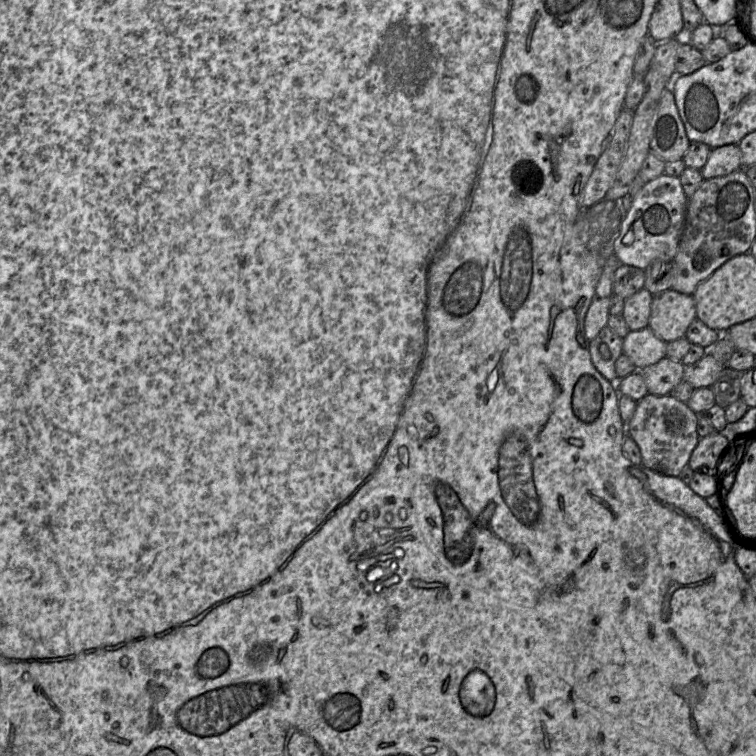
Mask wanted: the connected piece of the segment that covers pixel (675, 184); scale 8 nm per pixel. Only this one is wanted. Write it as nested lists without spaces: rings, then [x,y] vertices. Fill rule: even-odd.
[[[663,173],[646,183],[633,197],[613,242],[613,251],[620,264],[645,270],[654,260],[671,262],[677,254],[684,230],[688,200],[679,177]],[[629,230],[634,233],[634,241],[625,245],[622,239]]]

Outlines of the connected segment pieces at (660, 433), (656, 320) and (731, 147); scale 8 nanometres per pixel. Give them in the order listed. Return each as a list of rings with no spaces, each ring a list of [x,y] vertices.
[[[646,394],[637,401],[635,413],[626,424],[626,433],[639,446],[642,465],[653,471],[678,477],[699,442],[698,414],[686,402],[671,395]]]
[[[668,289],[653,295],[649,327],[666,343],[685,337],[691,322],[696,318],[696,304],[693,295]]]
[[[728,144],[711,150],[709,158],[700,170],[704,179],[729,175],[744,169],[738,144]]]

